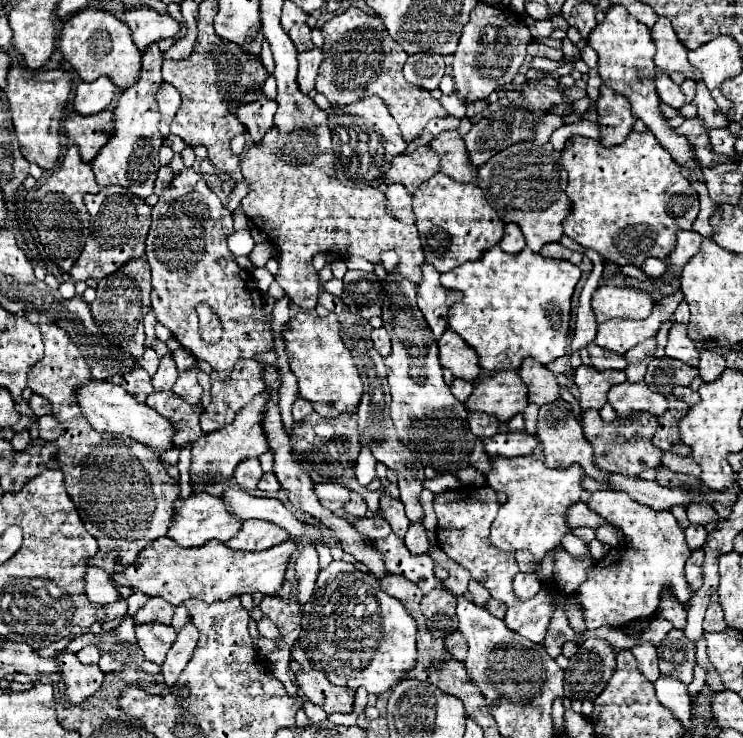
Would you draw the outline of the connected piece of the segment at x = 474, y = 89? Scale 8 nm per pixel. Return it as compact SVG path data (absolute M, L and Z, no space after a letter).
M483 1L475 5L469 15L469 23L463 27L459 47L453 59L455 93L465 101L485 101L493 91L511 83L519 73L519 67L527 55L527 45L533 41L527 25L513 11L491 7Z

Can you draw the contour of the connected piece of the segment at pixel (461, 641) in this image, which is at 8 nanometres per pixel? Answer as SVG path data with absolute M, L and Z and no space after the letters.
M455 631L451 633L447 639L445 639L445 645L447 645L447 651L457 659L457 661L463 661L465 655L467 655L467 639Z

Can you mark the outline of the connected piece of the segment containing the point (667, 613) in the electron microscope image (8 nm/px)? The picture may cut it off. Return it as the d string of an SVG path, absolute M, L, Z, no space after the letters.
M671 589L663 591L657 615L669 619L673 623L673 627L677 627L677 629L685 627L685 609L683 609L683 603L673 595Z

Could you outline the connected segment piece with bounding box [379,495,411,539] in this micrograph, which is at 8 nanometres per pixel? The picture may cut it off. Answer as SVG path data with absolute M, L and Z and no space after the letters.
M383 495L379 503L381 503L381 509L383 509L383 513L385 513L385 519L387 519L387 521L391 523L391 527L393 527L393 533L403 539L405 533L407 533L407 529L409 529L409 525L411 525L411 521L409 521L407 515L405 515L403 503L401 503L399 499L391 499L389 495Z

